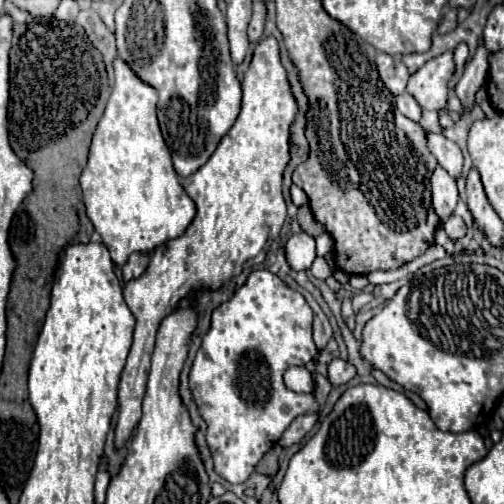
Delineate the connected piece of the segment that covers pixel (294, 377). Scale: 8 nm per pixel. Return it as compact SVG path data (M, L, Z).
M294 366L286 370L286 386L294 392L312 392L314 390L314 382L312 382L312 372L304 366Z

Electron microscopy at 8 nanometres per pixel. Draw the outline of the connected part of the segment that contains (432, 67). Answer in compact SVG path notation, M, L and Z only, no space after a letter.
M454 52L428 60L408 80L408 92L424 110L442 110L448 100L448 80L454 74Z

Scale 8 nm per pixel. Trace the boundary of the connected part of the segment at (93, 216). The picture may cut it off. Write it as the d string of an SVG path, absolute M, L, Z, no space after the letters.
M120 56L114 58L114 88L106 104L106 112L96 126L90 158L80 176L82 196L86 204L86 214L92 220L96 232L102 236L102 242L110 250L114 264L122 266L130 252L152 252L158 244L178 238L194 218L194 202L186 196L180 178L172 168L170 150L160 134L156 118L156 100L158 92L142 82L136 72Z

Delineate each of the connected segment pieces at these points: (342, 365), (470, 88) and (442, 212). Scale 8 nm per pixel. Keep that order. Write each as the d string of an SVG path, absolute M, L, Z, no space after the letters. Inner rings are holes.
M332 360L328 366L328 380L332 388L338 388L356 376L356 368L346 360Z
M480 44L476 56L466 64L464 74L458 80L458 84L456 84L456 96L462 102L464 114L472 112L472 108L476 104L476 92L480 90L480 86L486 80L486 74L488 74L488 60L486 60L486 56L488 56L488 52Z
M436 166L430 184L432 184L432 206L440 216L440 220L446 222L458 204L456 180L442 166Z

